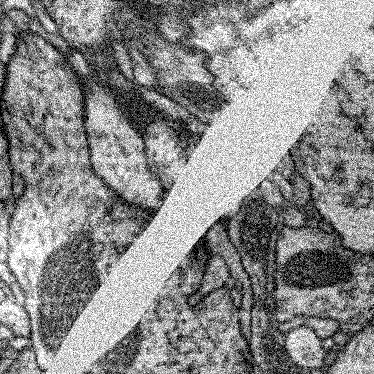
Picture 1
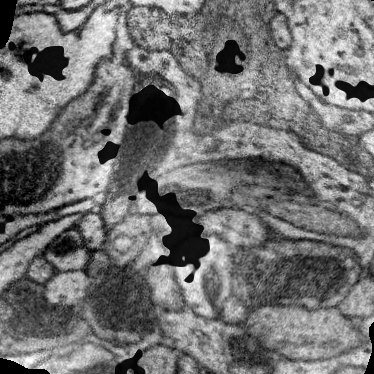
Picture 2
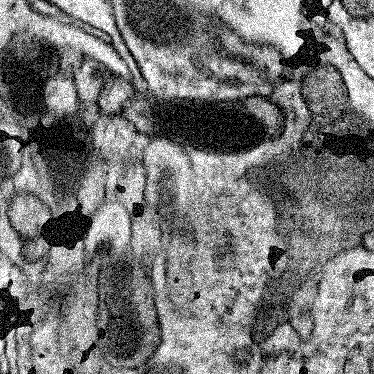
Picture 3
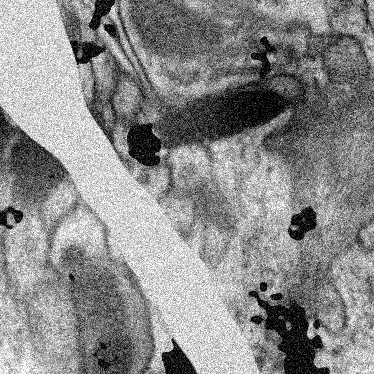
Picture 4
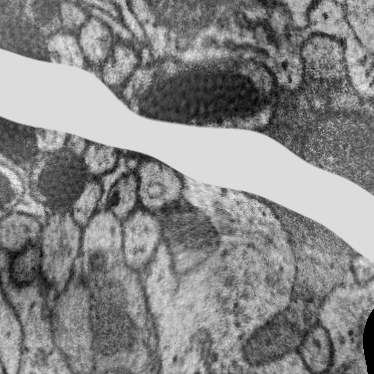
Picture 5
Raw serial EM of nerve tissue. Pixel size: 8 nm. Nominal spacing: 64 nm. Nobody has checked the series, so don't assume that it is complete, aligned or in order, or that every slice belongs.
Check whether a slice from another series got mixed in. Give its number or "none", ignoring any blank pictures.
1

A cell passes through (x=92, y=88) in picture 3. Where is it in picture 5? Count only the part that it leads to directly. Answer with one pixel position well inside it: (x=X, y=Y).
(x=95, y=39)

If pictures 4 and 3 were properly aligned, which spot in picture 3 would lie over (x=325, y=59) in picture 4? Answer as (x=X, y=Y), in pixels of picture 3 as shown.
(x=303, y=85)

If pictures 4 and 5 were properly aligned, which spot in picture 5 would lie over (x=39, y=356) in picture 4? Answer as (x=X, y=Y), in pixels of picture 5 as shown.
(x=61, y=371)

